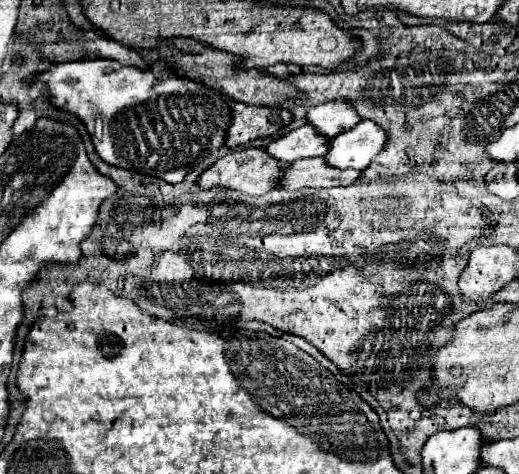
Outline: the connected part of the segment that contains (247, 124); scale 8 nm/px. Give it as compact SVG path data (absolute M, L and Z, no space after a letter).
M229 99L229 105L233 105L233 125L229 125L229 137L225 137L227 147L239 147L275 133L275 109L245 105L233 99Z

